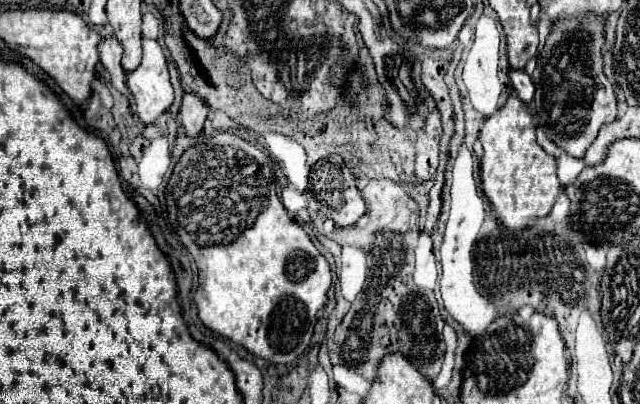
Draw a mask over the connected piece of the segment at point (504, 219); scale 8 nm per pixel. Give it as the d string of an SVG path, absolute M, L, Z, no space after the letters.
M516 93L508 97L504 107L484 121L480 143L484 149L480 161L482 191L488 197L496 219L510 231L524 231L532 227L536 219L548 215L562 191L556 177L556 159L536 143L534 121Z

